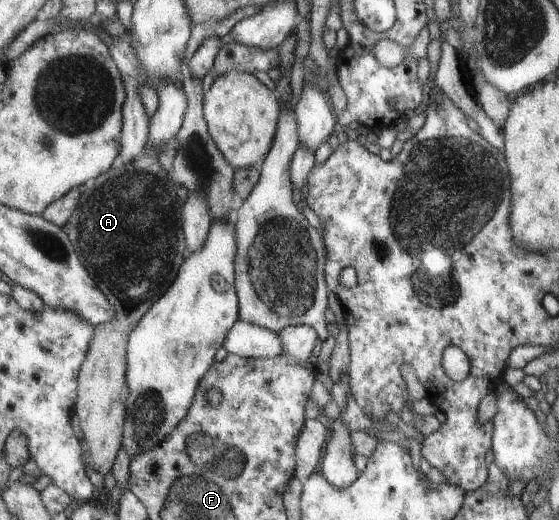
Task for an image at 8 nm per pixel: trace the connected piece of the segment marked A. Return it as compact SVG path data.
M141 152L128 163L111 167L91 180L82 194L77 210L62 227L74 242L79 258L90 270L106 299L110 302L114 316L110 321L95 325L86 361L78 376L78 401L75 413L83 434L84 459L95 472L102 476L110 472L117 452L122 446L122 426L126 416L125 400L129 387L126 385L126 342L142 314L169 289L178 274L178 266L185 254L181 236L181 203L175 191L179 188L165 172L157 157L151 152Z

